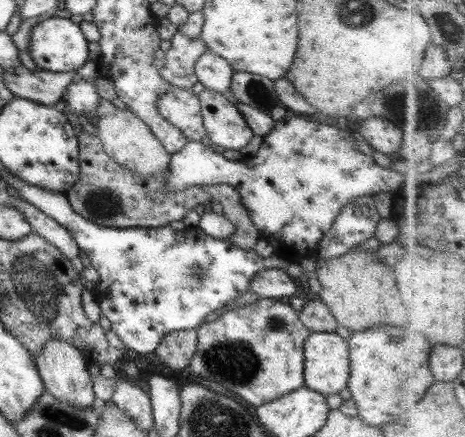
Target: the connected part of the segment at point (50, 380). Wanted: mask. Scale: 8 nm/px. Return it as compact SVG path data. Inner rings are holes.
M50 339L36 357L35 364L45 390L52 396L55 396L60 402L82 411L91 408L95 398L93 380L90 378L89 366L86 365L86 361L84 361L80 351L76 351L76 348L69 343L58 341L58 339Z

